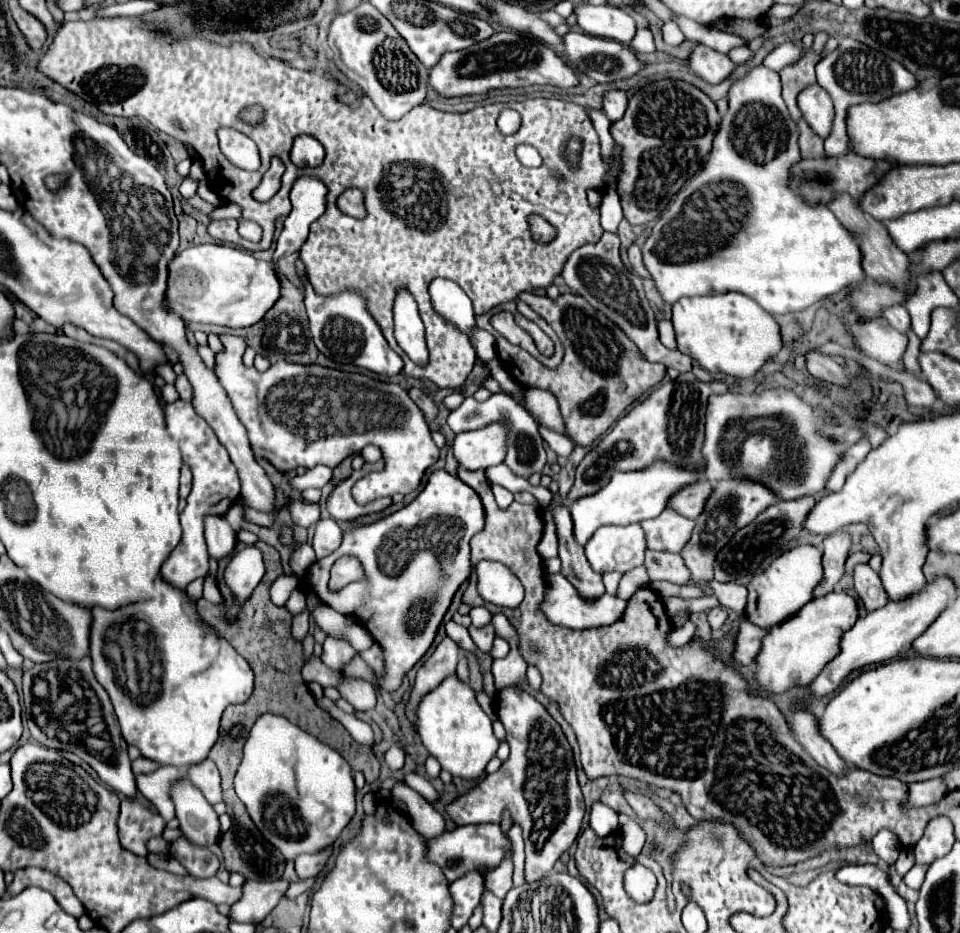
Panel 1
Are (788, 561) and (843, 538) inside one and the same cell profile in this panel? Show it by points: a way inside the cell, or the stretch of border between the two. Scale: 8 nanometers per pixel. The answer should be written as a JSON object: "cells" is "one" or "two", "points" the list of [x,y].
{"cells":"two","points":[[814,597],[813,592],[815,591],[816,585],[819,584],[819,582],[821,581],[823,575],[822,549],[820,546]]}

